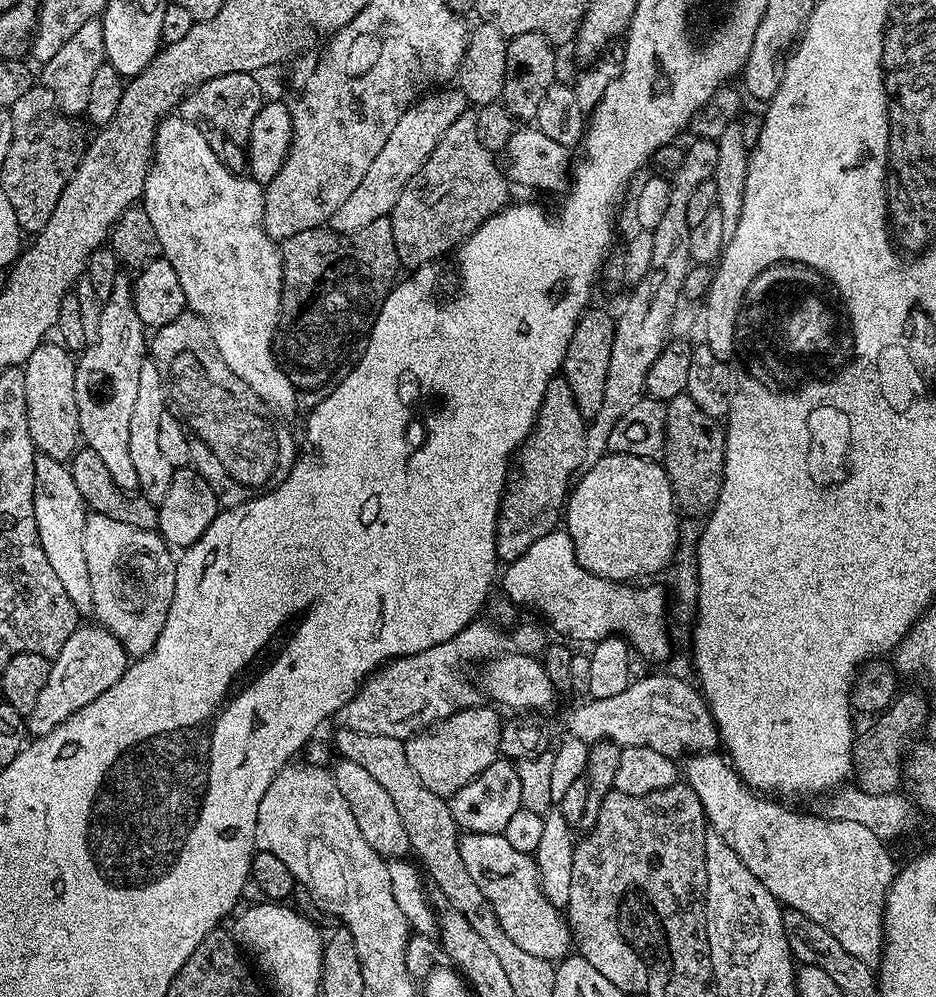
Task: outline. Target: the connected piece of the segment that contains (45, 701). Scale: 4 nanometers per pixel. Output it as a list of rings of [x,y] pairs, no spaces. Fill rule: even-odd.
[[[78,626],[70,638],[66,638],[66,646],[52,660],[50,678],[46,686],[42,686],[42,694],[38,698],[38,706],[26,717],[26,732],[29,737],[45,736],[54,730],[66,718],[70,718],[82,706],[90,706],[98,694],[106,694],[114,682],[122,678],[128,668],[130,657],[128,651],[103,626],[84,628]]]

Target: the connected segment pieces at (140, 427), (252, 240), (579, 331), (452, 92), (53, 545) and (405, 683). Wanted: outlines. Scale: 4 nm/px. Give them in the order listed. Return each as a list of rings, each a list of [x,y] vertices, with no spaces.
[[[145,358],[142,370],[138,370],[138,395],[134,401],[134,410],[130,413],[130,458],[134,461],[134,471],[138,476],[139,495],[157,506],[162,502],[162,498],[166,498],[166,490],[170,486],[174,471],[158,447],[158,422],[162,422],[165,410],[164,387],[158,368],[152,359]]]
[[[169,114],[156,127],[156,137],[152,143],[152,165],[148,167],[148,173],[146,174],[142,207],[145,214],[150,218],[150,226],[154,226],[154,234],[158,234],[163,259],[168,260],[170,266],[178,274],[187,307],[191,311],[197,312],[206,322],[206,326],[210,326],[211,337],[214,338],[214,344],[218,348],[219,354],[222,355],[222,360],[226,362],[226,366],[233,370],[234,374],[241,378],[242,382],[245,382],[246,386],[253,390],[255,396],[263,401],[271,411],[286,414],[294,413],[298,390],[289,378],[288,373],[279,364],[277,357],[275,360],[272,350],[276,327],[279,329],[282,324],[280,294],[284,291],[285,286],[284,262],[281,253],[278,251],[277,241],[269,238],[264,229],[263,187],[258,181],[249,178],[247,175],[231,172],[226,166],[222,166],[222,162],[218,162],[214,150],[210,150],[210,142],[206,142],[206,138],[202,138],[202,133],[199,132],[198,126],[194,126],[190,121],[181,118],[179,115]]]
[[[589,306],[580,315],[578,326],[574,326],[574,334],[566,346],[566,354],[562,365],[562,374],[574,394],[574,402],[585,418],[591,418],[602,410],[602,397],[606,391],[606,370],[610,370],[610,346],[614,346],[614,330],[616,316],[604,308]]]
[[[452,86],[433,90],[410,105],[402,114],[402,118],[398,118],[398,126],[394,126],[390,138],[386,138],[386,146],[378,150],[378,158],[370,162],[366,178],[358,182],[354,194],[350,194],[350,198],[346,198],[346,202],[342,202],[342,206],[338,206],[338,210],[332,215],[331,231],[341,234],[360,232],[378,218],[388,216],[394,202],[398,202],[398,194],[402,194],[406,182],[410,182],[410,178],[418,174],[442,134],[450,130],[450,122],[454,122],[468,107],[468,99],[464,93]]]
[[[36,456],[34,462],[34,494],[30,505],[32,521],[36,524],[46,562],[50,562],[54,574],[62,581],[70,602],[74,602],[77,613],[92,612],[90,574],[86,570],[86,553],[82,550],[82,530],[89,513],[82,494],[78,492],[67,463],[49,456]]]
[[[477,618],[453,640],[442,642],[430,650],[422,650],[417,656],[402,656],[389,661],[361,684],[346,706],[339,708],[334,717],[335,727],[405,741],[420,732],[427,732],[439,720],[450,718],[463,708],[477,707],[482,696],[473,677],[472,680],[468,677],[467,668],[471,664],[478,666],[501,654],[515,651],[534,657],[544,652],[545,629],[540,629],[536,624],[519,624],[515,625],[516,632],[508,633],[495,623],[487,624],[484,618]]]

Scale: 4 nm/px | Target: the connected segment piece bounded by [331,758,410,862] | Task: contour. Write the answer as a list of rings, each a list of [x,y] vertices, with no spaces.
[[[337,759],[336,768],[331,769],[334,782],[338,782],[338,790],[342,798],[346,798],[346,806],[350,806],[350,814],[354,814],[354,822],[358,822],[358,830],[362,830],[362,838],[370,842],[370,846],[385,861],[403,860],[410,852],[410,838],[406,834],[406,826],[402,826],[402,818],[398,818],[398,810],[386,789],[358,762]]]

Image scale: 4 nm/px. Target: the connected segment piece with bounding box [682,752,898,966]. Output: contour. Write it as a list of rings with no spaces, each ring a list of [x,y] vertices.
[[[716,752],[689,755],[686,763],[682,776],[694,794],[698,794],[705,821],[711,831],[718,833],[726,846],[746,862],[746,870],[750,870],[750,874],[754,874],[754,878],[758,878],[758,882],[762,882],[762,886],[766,886],[781,905],[793,912],[806,914],[806,918],[830,930],[830,934],[834,934],[834,938],[838,938],[840,945],[854,954],[854,958],[862,958],[862,962],[873,966],[879,965],[884,952],[884,901],[888,899],[888,889],[892,887],[892,879],[898,871],[898,864],[888,853],[889,845],[861,823],[831,819],[824,814],[807,816],[804,812],[775,804],[768,800],[772,798],[748,787],[731,763]]]

